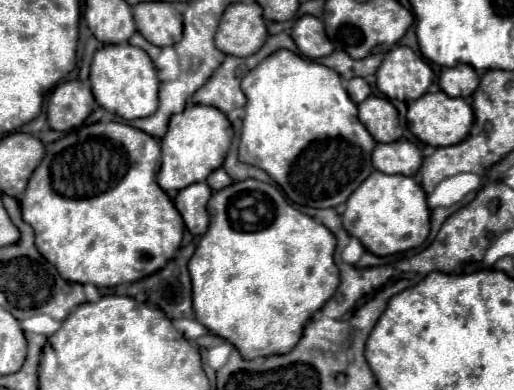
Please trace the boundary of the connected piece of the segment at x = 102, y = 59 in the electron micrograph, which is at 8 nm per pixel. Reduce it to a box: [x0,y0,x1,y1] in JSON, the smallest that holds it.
[90,42,160,120]

